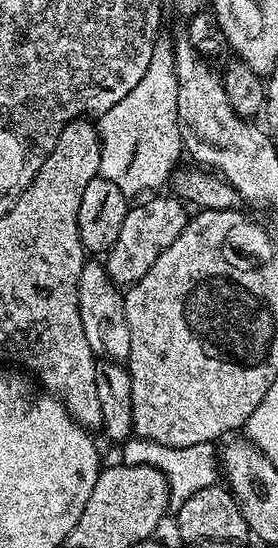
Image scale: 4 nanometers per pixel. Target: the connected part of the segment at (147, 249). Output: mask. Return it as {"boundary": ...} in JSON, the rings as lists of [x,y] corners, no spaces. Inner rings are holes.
{"boundary":[[[155,194],[153,197],[143,198],[141,201],[129,208],[124,217],[124,225],[120,225],[120,233],[116,235],[116,241],[110,250],[105,252],[104,266],[108,277],[119,288],[125,289],[130,284],[140,281],[152,265],[156,265],[156,257],[180,237],[180,233],[186,228],[188,222],[187,204],[177,197],[169,199],[166,195]],[[154,198],[155,199],[150,199]]]}

